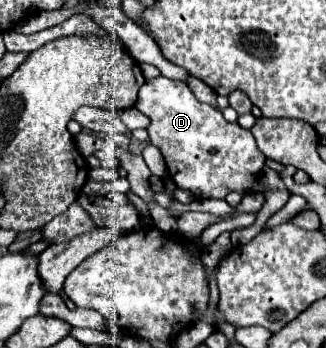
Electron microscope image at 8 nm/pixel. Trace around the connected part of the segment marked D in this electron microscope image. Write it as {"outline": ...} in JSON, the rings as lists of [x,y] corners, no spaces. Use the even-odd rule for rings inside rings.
{"outline":[[[164,76],[146,80],[146,84],[140,88],[136,108],[150,118],[150,142],[162,152],[168,166],[168,174],[178,188],[190,190],[196,198],[224,198],[232,190],[242,194],[252,190],[252,184],[258,180],[258,174],[266,162],[266,156],[256,146],[252,132],[240,128],[236,122],[226,122],[218,108],[198,102],[196,96],[190,92],[188,84],[178,84],[174,80],[166,80]]]}

